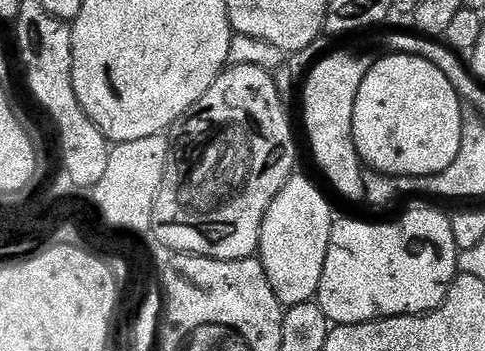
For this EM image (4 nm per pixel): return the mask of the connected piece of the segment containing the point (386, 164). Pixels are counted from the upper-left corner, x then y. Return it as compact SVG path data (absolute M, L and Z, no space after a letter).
M387 53L384 59L375 59L367 75L361 81L361 89L357 89L357 101L353 105L353 141L360 159L372 172L402 177L404 179L419 179L440 175L453 161L457 161L457 149L461 149L463 136L463 120L465 118L464 100L457 89L441 73L433 61L425 61L420 55L405 55L402 53Z

